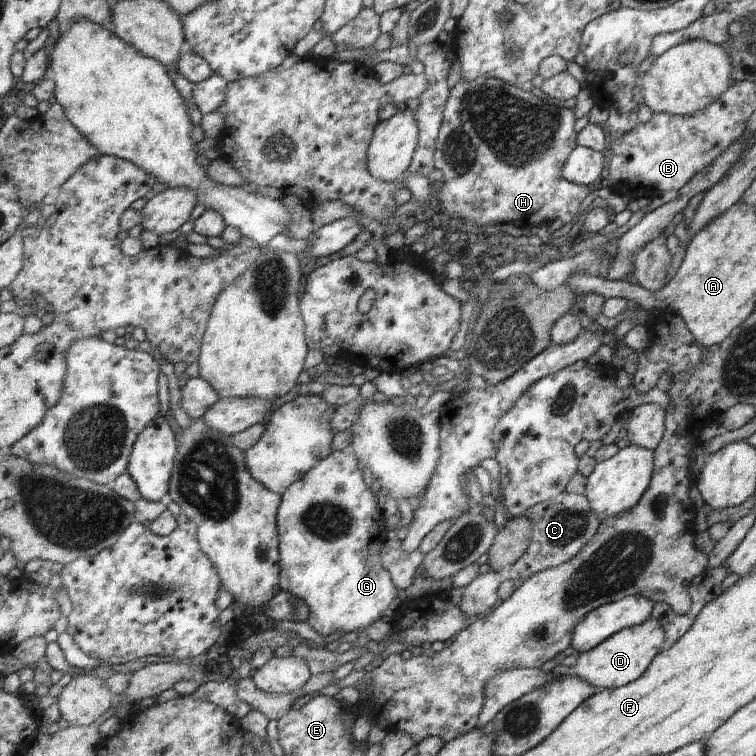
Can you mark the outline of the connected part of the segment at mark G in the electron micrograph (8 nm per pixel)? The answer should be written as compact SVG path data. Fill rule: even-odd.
M344 449L341 451L333 451L327 458L324 458L314 469L311 469L302 479L294 482L293 485L287 489L287 492L282 495L282 506L278 510L278 531L280 538L280 562L282 566L282 572L280 574L280 586L279 589L288 591L289 593L297 596L303 600L310 610L310 615L307 620L307 624L317 631L322 636L328 634L335 634L335 632L357 632L359 637L367 636L367 628L377 622L379 618L385 616L385 610L391 606L391 602L397 598L399 590L393 582L391 573L385 568L382 563L383 545L388 539L388 528L385 524L385 518L383 517L383 510L379 507L377 497L371 490L371 484L369 478L366 476L366 472L363 472L363 466L358 459L358 456L351 449Z

